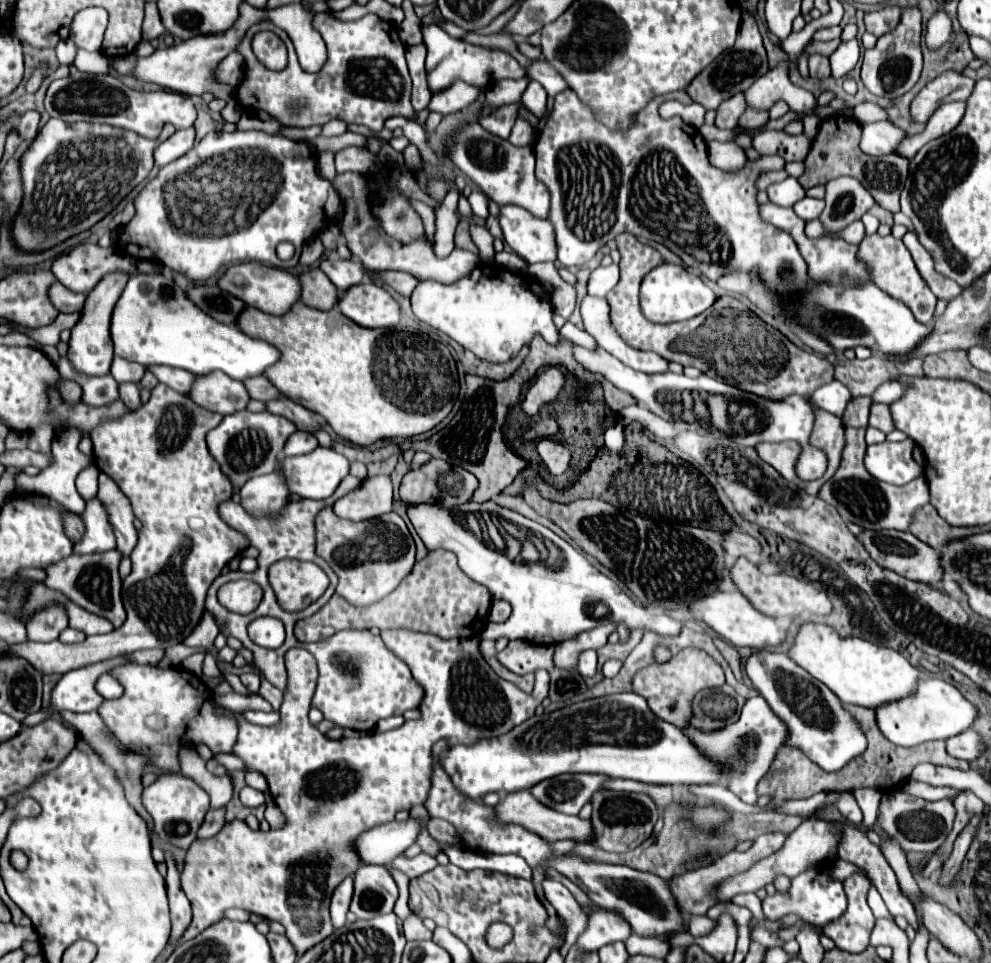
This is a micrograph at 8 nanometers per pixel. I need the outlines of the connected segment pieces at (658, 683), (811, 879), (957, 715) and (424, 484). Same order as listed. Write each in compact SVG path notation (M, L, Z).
M693 650L693 658L673 658L669 664L651 664L651 696L649 708L665 722L683 726L691 718L691 698L703 688L717 688L725 684L723 668L705 652Z
M827 860L819 866L813 866L813 868L809 868L809 872L803 872L801 876L791 880L791 890L787 896L777 892L775 896L765 898L763 900L763 912L767 914L767 918L777 920L777 918L783 918L787 914L799 914L805 922L811 922L817 926L823 926L831 920L837 920L839 914L843 914L847 909L847 898L843 884L829 878L829 866L831 866L831 860Z
M921 678L915 692L903 700L887 702L875 708L877 728L887 740L897 746L917 746L927 740L947 740L971 728L975 720L975 706L965 700L965 696L951 684L939 678Z
M429 460L417 470L409 470L403 476L399 494L405 504L419 504L419 502L439 502L443 506L457 506L463 504L465 498L471 498L471 494L477 488L477 478L463 470L461 466L451 466L445 460Z

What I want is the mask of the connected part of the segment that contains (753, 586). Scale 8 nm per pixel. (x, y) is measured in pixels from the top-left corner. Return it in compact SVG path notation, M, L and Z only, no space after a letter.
M739 558L731 568L729 568L729 576L733 580L733 584L741 590L741 594L753 604L753 608L757 608L761 614L765 616L799 616L801 612L811 612L811 614L829 614L831 612L831 602L827 600L827 592L817 590L815 586L801 582L793 576L787 574L761 574L759 568L749 562L747 558Z

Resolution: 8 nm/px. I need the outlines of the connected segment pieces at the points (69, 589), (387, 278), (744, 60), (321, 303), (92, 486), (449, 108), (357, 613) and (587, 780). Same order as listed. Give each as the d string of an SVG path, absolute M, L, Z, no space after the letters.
M117 548L109 550L109 552L93 552L93 554L85 554L85 556L71 554L55 564L49 564L47 568L43 568L47 574L45 584L49 588L63 592L77 606L107 618L115 628L119 628L125 622L125 608L121 604L121 578L117 572L121 556L123 554Z
M375 272L375 274L383 284L391 286L395 292L399 292L405 298L409 298L415 286L419 284L419 280L415 280L415 276L407 276L407 272Z
M745 14L741 20L741 30L739 30L735 46L727 48L703 72L699 72L691 80L691 84L685 88L685 92L691 96L693 102L701 104L705 110L715 110L723 100L727 100L739 92L745 92L763 74L767 74L767 54L765 54L755 18L751 14Z
M311 268L311 270L303 272L303 274L299 274L299 282L301 282L299 300L303 304L307 304L311 308L317 308L317 310L335 308L339 292L319 268Z
M87 466L79 472L77 476L77 492L85 498L85 500L91 500L97 496L97 476L99 476L99 470L95 466Z
M455 82L453 86L449 86L447 90L435 94L427 106L429 112L439 112L441 116L459 112L467 106L471 106L473 102L477 102L481 94L481 88L477 86L469 86L465 82Z
M431 550L421 562L415 562L413 570L403 578L403 582L383 600L357 608L349 604L343 596L333 594L331 600L311 618L299 620L295 624L295 638L299 642L319 642L333 636L345 628L411 628L417 632L431 632L439 638L467 638L475 636L483 622L487 620L491 608L491 594L485 586L475 584L459 568L457 557L449 550Z
M559 774L535 784L531 794L557 812L579 814L579 810L607 780L609 778L601 774Z

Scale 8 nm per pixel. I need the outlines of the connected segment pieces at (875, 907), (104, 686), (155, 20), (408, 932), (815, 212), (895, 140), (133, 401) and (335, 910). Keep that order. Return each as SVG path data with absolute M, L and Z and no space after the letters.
M871 888L871 892L869 892L869 906L871 906L875 918L893 918L893 916L887 912L887 908L885 908L879 892L875 892L875 888Z
M107 672L101 674L95 688L103 698L115 698L115 676L111 676Z
M147 2L145 4L145 18L143 18L143 38L153 40L163 34L165 34L165 26L161 24L157 6L155 6L155 2Z
M411 914L403 922L403 928L405 928L405 938L407 940L431 940L431 936L433 936L433 932L427 930L423 920L419 916L415 916L415 914Z
M803 198L793 208L795 208L795 214L799 218L803 218L805 222L809 222L809 220L815 220L815 218L821 216L821 212L825 208L825 202L823 200L817 200L817 198Z
M861 122L861 130L863 130L861 148L871 156L899 154L897 146L901 144L901 140L907 138L905 130L891 122L873 122L873 124Z
M119 384L119 398L121 398L131 410L137 410L137 408L141 406L139 386L137 386L137 384Z
M347 876L335 888L333 900L331 900L331 918L333 918L333 926L335 928L345 926L347 912L349 912L349 904L351 904L351 896L353 896L353 876Z

